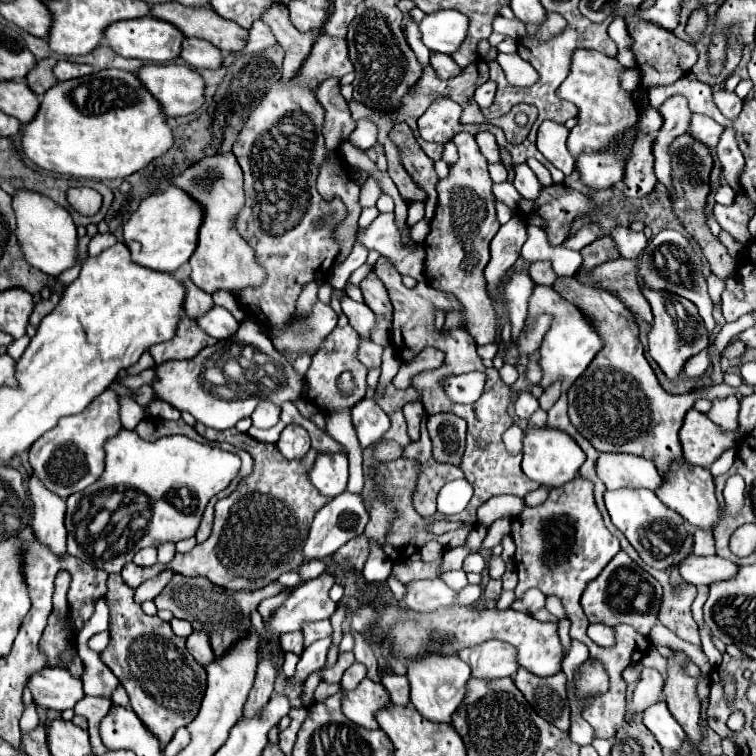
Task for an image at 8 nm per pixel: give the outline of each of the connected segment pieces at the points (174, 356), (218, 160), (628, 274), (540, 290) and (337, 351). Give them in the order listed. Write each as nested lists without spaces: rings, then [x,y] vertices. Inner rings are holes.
[[[183,316],[179,320],[179,326],[177,326],[177,332],[171,340],[167,342],[161,342],[161,344],[155,344],[149,348],[155,364],[163,364],[163,362],[169,362],[169,360],[187,360],[187,358],[193,358],[197,356],[205,346],[213,346],[217,344],[215,338],[207,336],[203,330],[199,330],[199,326]]]
[[[227,152],[217,156],[205,156],[193,166],[189,166],[185,172],[175,176],[171,184],[187,192],[203,206],[203,224],[199,228],[199,242],[189,260],[191,280],[209,294],[221,288],[229,292],[237,292],[247,286],[259,286],[265,278],[263,268],[255,262],[251,246],[247,246],[247,242],[237,232],[237,216],[245,204],[245,192],[243,192],[243,172],[235,154]],[[203,174],[213,178],[211,190],[201,190],[195,184],[195,180],[199,180]]]
[[[617,258],[617,260],[605,262],[605,264],[597,266],[595,270],[591,270],[591,274],[581,272],[579,280],[583,284],[595,284],[599,288],[609,290],[609,294],[617,296],[625,304],[627,310],[631,310],[635,316],[643,318],[645,322],[653,320],[651,308],[639,292],[637,260]]]
[[[535,286],[531,298],[529,298],[529,310],[539,310],[539,312],[549,312],[555,316],[553,326],[549,328],[549,334],[545,334],[545,340],[541,344],[541,360],[539,366],[543,370],[543,378],[541,378],[541,386],[549,388],[553,382],[567,382],[573,384],[591,364],[591,360],[595,358],[595,354],[601,350],[601,338],[595,330],[591,330],[591,326],[587,326],[587,322],[583,320],[583,316],[579,314],[579,310],[567,302],[563,296],[559,296],[553,288],[545,288],[545,286]]]
[[[349,324],[344,327],[337,326],[327,336],[327,344],[323,344],[323,350],[319,350],[319,354],[314,354],[312,357],[309,370],[304,376],[307,386],[309,386],[307,400],[311,404],[315,404],[317,408],[321,408],[323,412],[327,412],[327,414],[331,414],[335,410],[341,410],[341,408],[353,408],[359,400],[363,400],[363,396],[367,392],[367,384],[365,384],[367,368],[355,358],[357,346],[359,346],[359,338],[357,338],[355,330]],[[345,370],[353,372],[353,382],[355,382],[355,390],[351,394],[347,394],[347,396],[343,396],[343,392],[337,386],[337,380]]]

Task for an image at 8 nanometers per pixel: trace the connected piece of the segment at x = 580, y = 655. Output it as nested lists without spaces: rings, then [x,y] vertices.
[[[572,640],[571,650],[562,662],[562,671],[567,676],[566,690],[569,691],[569,684],[574,678],[574,668],[581,665],[589,657],[587,646],[583,643]]]

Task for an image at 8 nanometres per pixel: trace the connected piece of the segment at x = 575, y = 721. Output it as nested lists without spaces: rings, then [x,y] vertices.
[[[581,715],[572,718],[570,727],[570,739],[584,746],[590,744],[595,738],[593,728],[583,719]]]

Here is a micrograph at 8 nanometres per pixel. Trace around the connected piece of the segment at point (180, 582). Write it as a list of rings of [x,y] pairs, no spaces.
[[[173,574],[171,582],[163,588],[163,592],[153,602],[157,604],[159,610],[161,608],[171,610],[175,614],[175,618],[193,620],[193,628],[207,630],[215,656],[219,656],[219,654],[223,654],[223,650],[227,650],[227,646],[231,646],[231,642],[235,642],[235,638],[241,638],[247,630],[251,630],[251,622],[249,622],[251,610],[255,610],[263,598],[275,596],[281,590],[283,590],[283,586],[279,582],[273,582],[271,586],[265,586],[259,590],[249,590],[249,592],[247,590],[225,590],[201,576],[187,578],[181,574]]]

